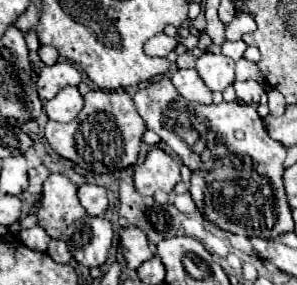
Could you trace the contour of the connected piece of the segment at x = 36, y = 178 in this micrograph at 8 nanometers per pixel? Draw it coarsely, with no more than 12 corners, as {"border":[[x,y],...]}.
{"border":[[43,165],[29,169],[29,189],[41,195],[49,171]]}

